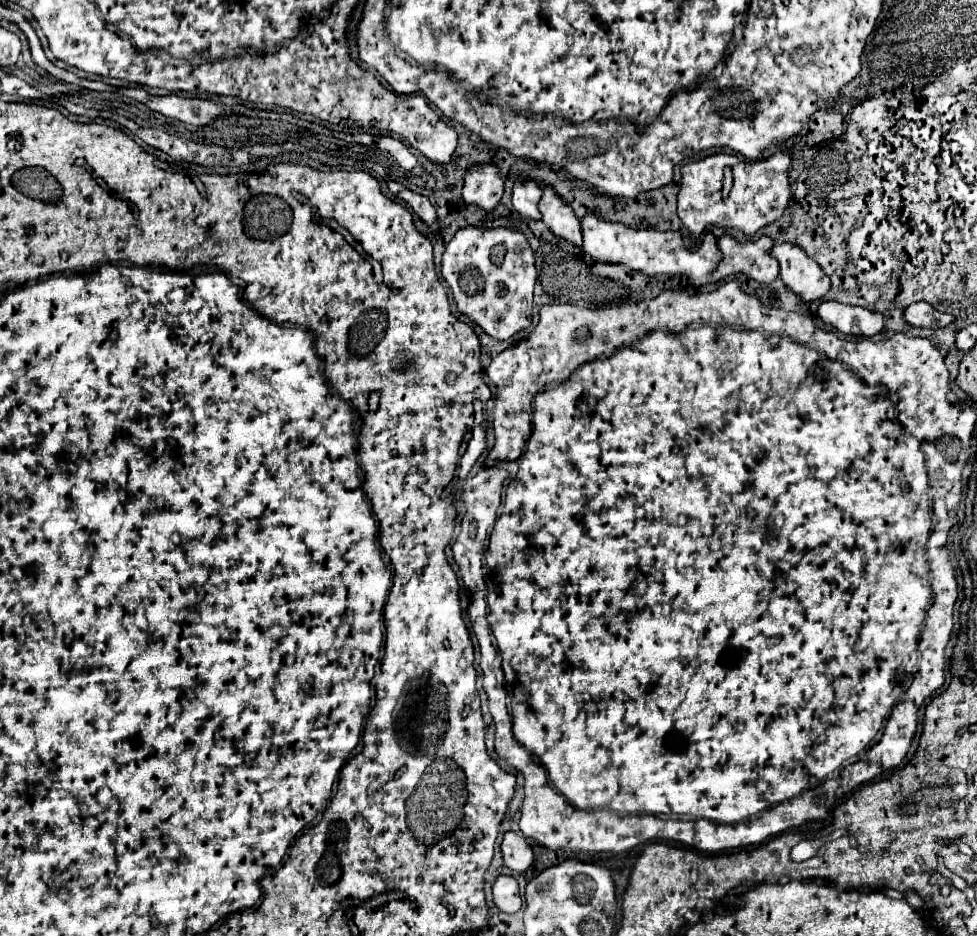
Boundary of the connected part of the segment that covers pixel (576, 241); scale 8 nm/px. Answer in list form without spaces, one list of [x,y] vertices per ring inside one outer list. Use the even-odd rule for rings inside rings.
[[[544,188],[538,208],[542,214],[542,222],[552,230],[554,236],[574,246],[582,246],[580,220],[574,216],[574,210],[568,208],[552,188]]]

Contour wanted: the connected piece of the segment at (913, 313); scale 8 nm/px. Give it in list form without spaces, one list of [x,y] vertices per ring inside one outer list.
[[[914,302],[904,310],[904,320],[918,328],[942,328],[952,322],[952,316],[934,310],[928,302]]]

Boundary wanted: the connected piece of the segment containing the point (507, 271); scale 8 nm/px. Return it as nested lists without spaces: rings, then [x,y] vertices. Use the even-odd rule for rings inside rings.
[[[460,228],[442,256],[442,276],[452,290],[460,314],[468,316],[488,336],[508,340],[532,324],[532,290],[538,271],[530,244],[522,232],[508,228]]]

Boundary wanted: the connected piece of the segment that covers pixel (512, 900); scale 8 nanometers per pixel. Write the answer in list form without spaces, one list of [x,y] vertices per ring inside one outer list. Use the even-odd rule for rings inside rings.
[[[498,876],[496,882],[492,884],[492,892],[494,892],[494,904],[502,912],[514,914],[520,910],[522,906],[520,890],[518,890],[518,882],[512,876]]]

